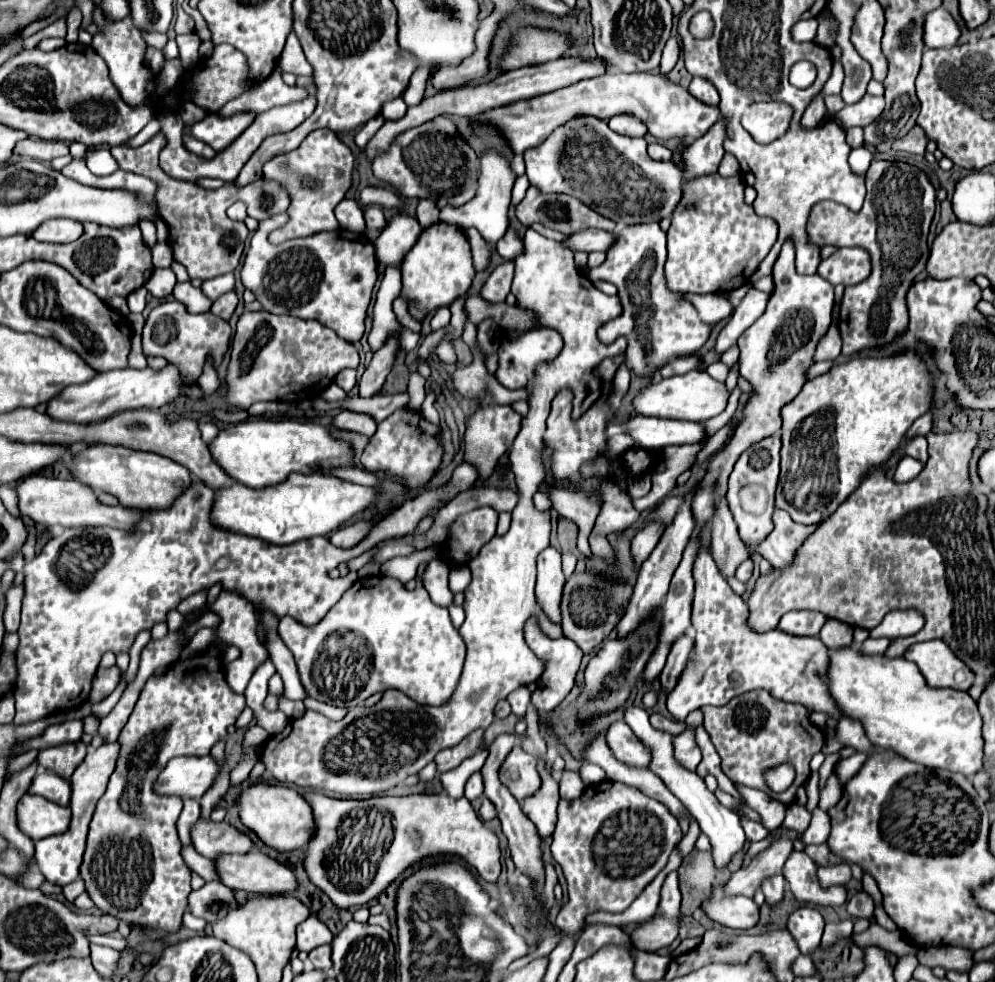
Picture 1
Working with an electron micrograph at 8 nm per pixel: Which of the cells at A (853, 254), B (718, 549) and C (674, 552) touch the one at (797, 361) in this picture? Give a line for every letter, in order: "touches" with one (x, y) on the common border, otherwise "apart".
A: touches (825, 279)
B: touches (715, 509)
C: touches (691, 509)

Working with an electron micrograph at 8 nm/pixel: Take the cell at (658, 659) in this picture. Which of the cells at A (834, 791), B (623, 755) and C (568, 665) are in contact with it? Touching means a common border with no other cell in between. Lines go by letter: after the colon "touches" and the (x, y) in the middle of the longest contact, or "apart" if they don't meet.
A: apart
B: apart
C: apart

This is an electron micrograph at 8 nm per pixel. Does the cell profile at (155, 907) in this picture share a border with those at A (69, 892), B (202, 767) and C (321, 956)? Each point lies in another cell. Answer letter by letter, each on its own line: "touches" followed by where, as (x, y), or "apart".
A: touches (83, 883)
B: touches (163, 769)
C: apart

